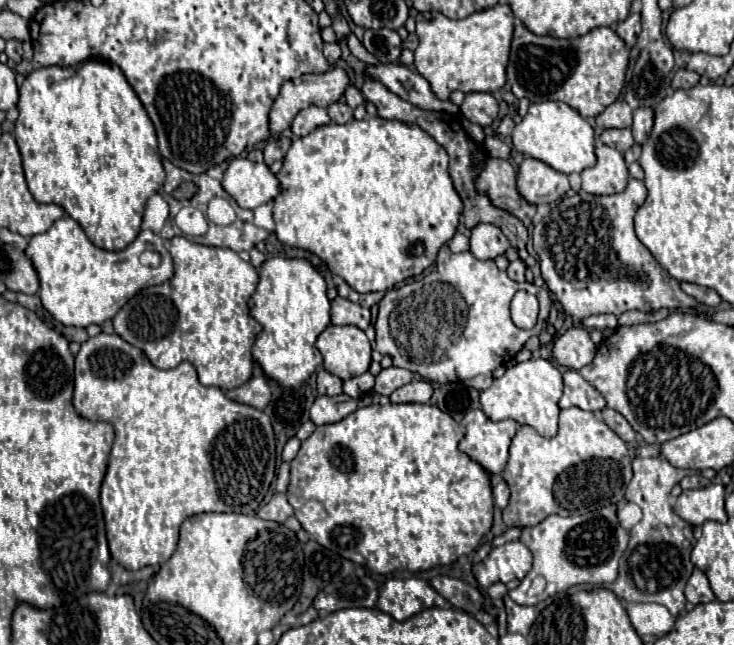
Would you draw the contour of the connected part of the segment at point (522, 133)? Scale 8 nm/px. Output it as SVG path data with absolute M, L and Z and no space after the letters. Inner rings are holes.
M548 100L548 102L530 104L528 114L512 132L512 142L514 142L514 150L522 152L524 156L546 162L548 166L552 166L562 174L582 172L584 168L596 164L594 128L588 124L586 118L578 114L578 110L574 110L564 102Z

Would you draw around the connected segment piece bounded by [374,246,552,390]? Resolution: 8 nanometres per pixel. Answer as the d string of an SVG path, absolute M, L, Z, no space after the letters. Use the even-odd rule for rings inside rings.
M448 246L438 252L432 272L386 292L376 320L376 350L390 356L394 366L420 374L428 382L464 382L470 388L486 390L492 386L492 372L508 364L530 336L538 336L546 326L550 292L530 282L518 284L498 270L492 260L476 260L472 252L454 254ZM518 290L534 294L540 302L538 324L532 330L514 326L510 302Z

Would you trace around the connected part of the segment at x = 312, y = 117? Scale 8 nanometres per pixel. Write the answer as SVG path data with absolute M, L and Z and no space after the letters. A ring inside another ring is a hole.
M310 106L306 110L300 110L292 122L292 132L296 136L306 136L308 132L312 132L314 128L318 126L324 126L324 124L330 124L330 116L326 114L324 108L320 106Z

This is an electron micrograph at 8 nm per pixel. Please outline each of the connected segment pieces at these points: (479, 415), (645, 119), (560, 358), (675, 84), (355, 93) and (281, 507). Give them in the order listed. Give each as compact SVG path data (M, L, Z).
M470 410L462 426L466 428L466 436L460 442L460 450L480 462L490 474L500 474L508 462L510 440L518 424L514 420L492 422L482 410Z
M642 106L634 112L632 132L634 132L634 140L638 144L644 144L644 140L648 140L650 132L652 132L652 124L654 124L654 110L652 108Z
M576 326L576 328L570 328L566 334L558 336L558 340L554 342L552 356L560 366L580 370L594 360L596 350L598 346L592 342L588 330L582 326Z
M680 68L674 78L672 78L672 88L678 90L678 88L692 88L696 82L700 80L700 76L696 72L690 72L686 68Z
M350 85L344 93L346 103L353 109L364 103L364 97L359 89Z
M274 494L272 500L258 510L258 516L262 520L274 520L274 522L280 522L280 524L286 522L286 518L292 516L292 514L294 514L294 510L288 504L288 500L286 500L284 494Z

